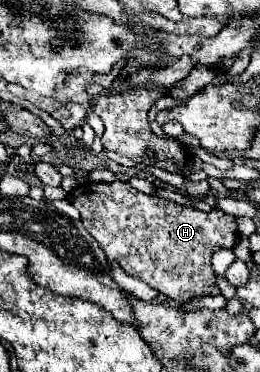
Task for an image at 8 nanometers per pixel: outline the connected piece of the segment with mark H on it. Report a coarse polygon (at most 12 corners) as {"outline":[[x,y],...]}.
{"outline":[[120,180],[66,200],[128,276],[178,302],[220,294],[234,216]]}

